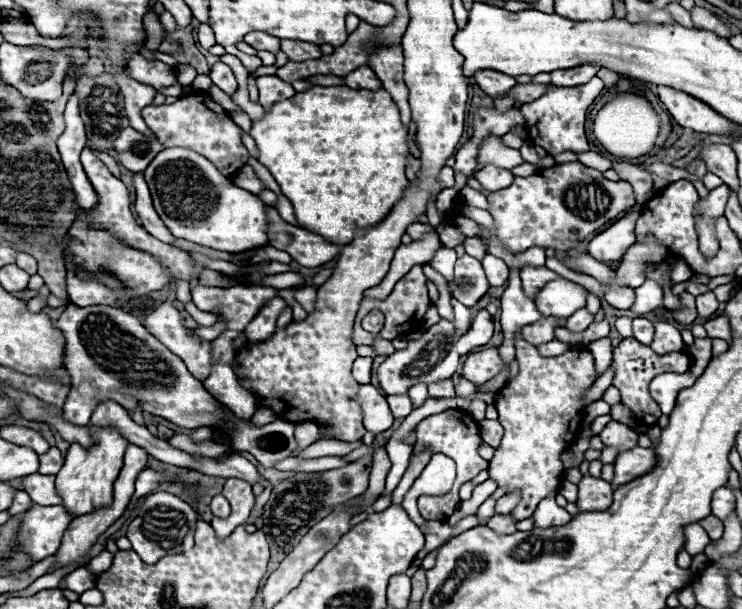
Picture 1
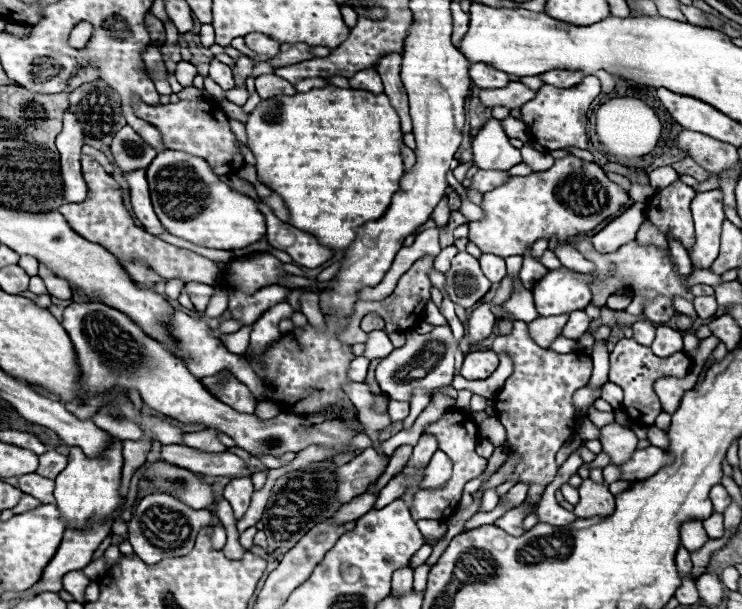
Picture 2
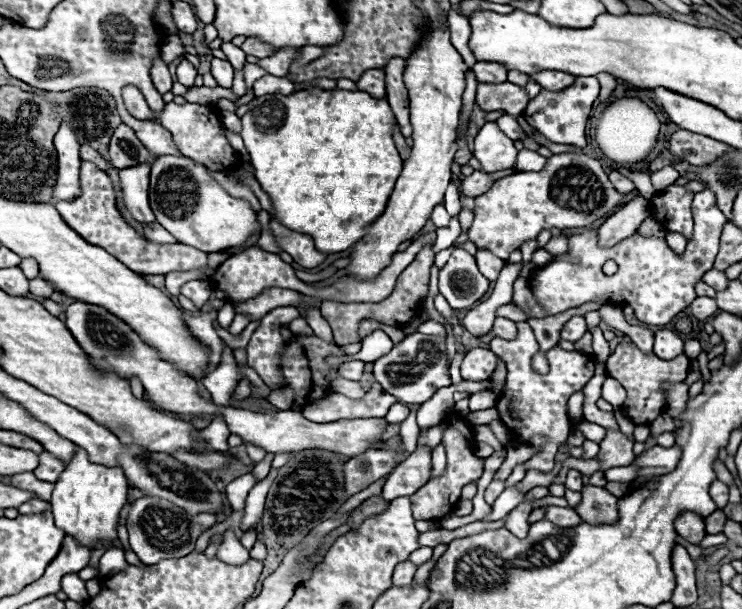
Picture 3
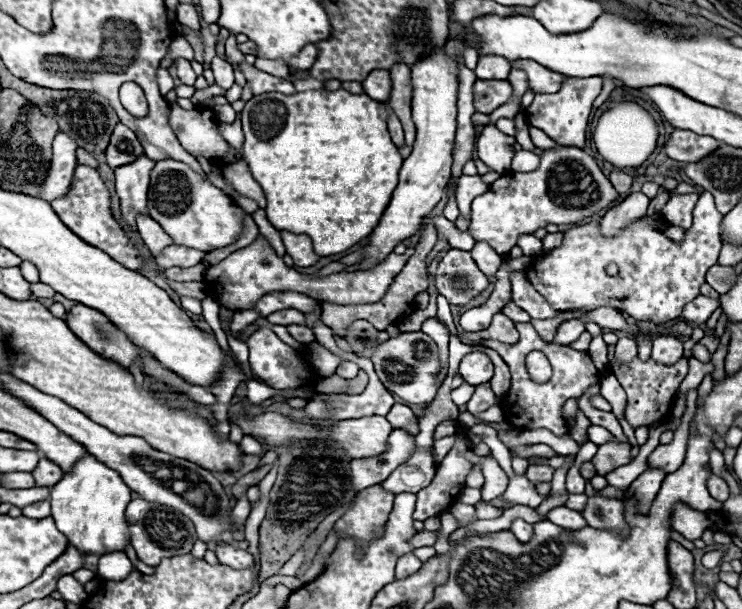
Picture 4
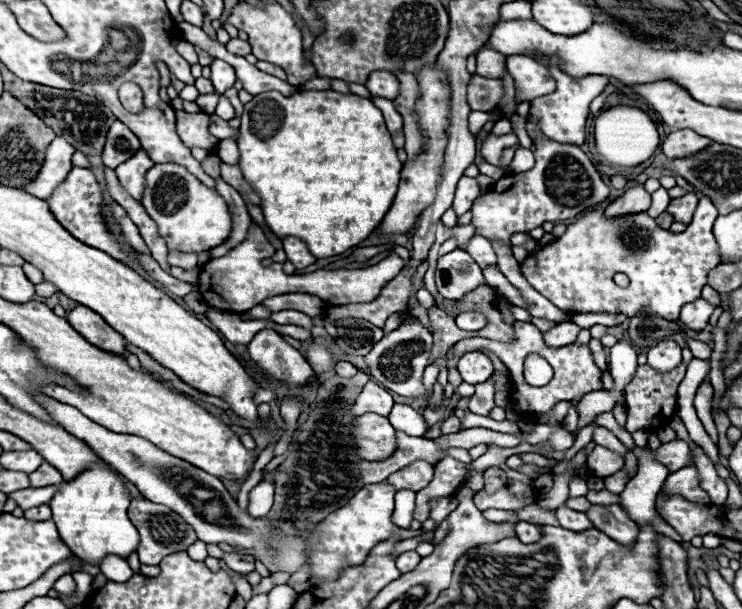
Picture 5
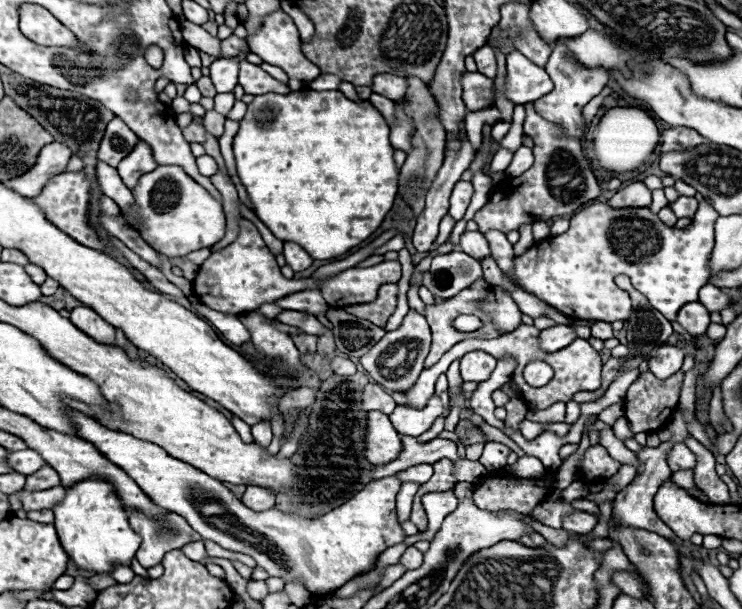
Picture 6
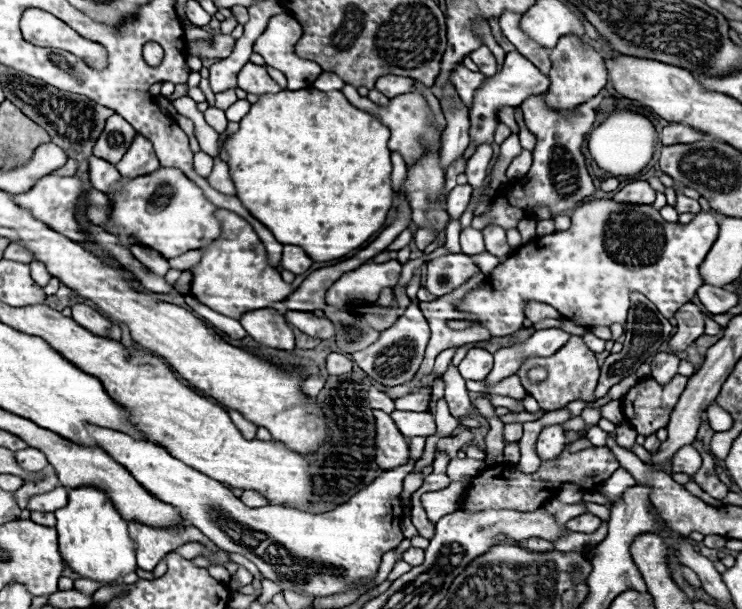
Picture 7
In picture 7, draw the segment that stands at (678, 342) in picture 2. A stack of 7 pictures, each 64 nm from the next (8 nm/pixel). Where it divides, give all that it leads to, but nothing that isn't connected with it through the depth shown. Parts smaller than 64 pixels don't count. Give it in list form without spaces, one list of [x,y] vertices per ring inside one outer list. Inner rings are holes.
[[[658,352],[652,360],[652,378],[658,384],[668,384],[670,378],[676,374],[680,358],[674,352]]]

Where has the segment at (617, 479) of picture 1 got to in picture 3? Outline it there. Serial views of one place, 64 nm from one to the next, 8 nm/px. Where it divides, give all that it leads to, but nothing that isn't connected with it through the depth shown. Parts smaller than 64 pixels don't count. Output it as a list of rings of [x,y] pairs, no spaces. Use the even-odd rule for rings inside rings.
[[[654,446],[648,452],[642,452],[640,456],[636,456],[636,462],[640,466],[640,474],[638,476],[668,474],[668,472],[672,472],[676,468],[680,458],[682,458],[680,446],[672,446],[672,448]]]

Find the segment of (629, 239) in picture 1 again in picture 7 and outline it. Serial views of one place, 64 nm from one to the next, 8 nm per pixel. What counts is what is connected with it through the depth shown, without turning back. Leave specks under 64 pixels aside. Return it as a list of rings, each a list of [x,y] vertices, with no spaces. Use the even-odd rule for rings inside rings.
[[[632,182],[614,196],[616,202],[634,202],[634,204],[652,204],[654,198],[656,190],[648,182]]]

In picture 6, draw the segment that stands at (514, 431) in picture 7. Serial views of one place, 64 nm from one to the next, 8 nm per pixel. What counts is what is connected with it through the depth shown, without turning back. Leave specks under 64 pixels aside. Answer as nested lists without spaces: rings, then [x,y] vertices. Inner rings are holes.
[[[512,398],[504,408],[508,410],[508,416],[506,416],[506,420],[504,420],[506,426],[510,426],[512,430],[520,430],[520,422],[524,420],[524,414],[528,412],[526,404],[520,402],[518,398]]]

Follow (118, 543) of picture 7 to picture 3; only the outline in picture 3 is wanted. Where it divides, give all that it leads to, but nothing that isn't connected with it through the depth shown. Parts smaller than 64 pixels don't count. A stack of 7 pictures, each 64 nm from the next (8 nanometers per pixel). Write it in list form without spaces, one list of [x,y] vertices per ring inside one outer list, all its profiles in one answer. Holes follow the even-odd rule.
[[[78,450],[72,462],[64,468],[60,478],[54,484],[52,492],[52,514],[58,528],[62,528],[66,534],[76,538],[82,546],[98,548],[108,546],[112,548],[118,542],[118,520],[120,510],[128,502],[128,482],[124,478],[124,472],[118,468],[100,466],[96,462],[90,462],[88,454],[84,450]]]

